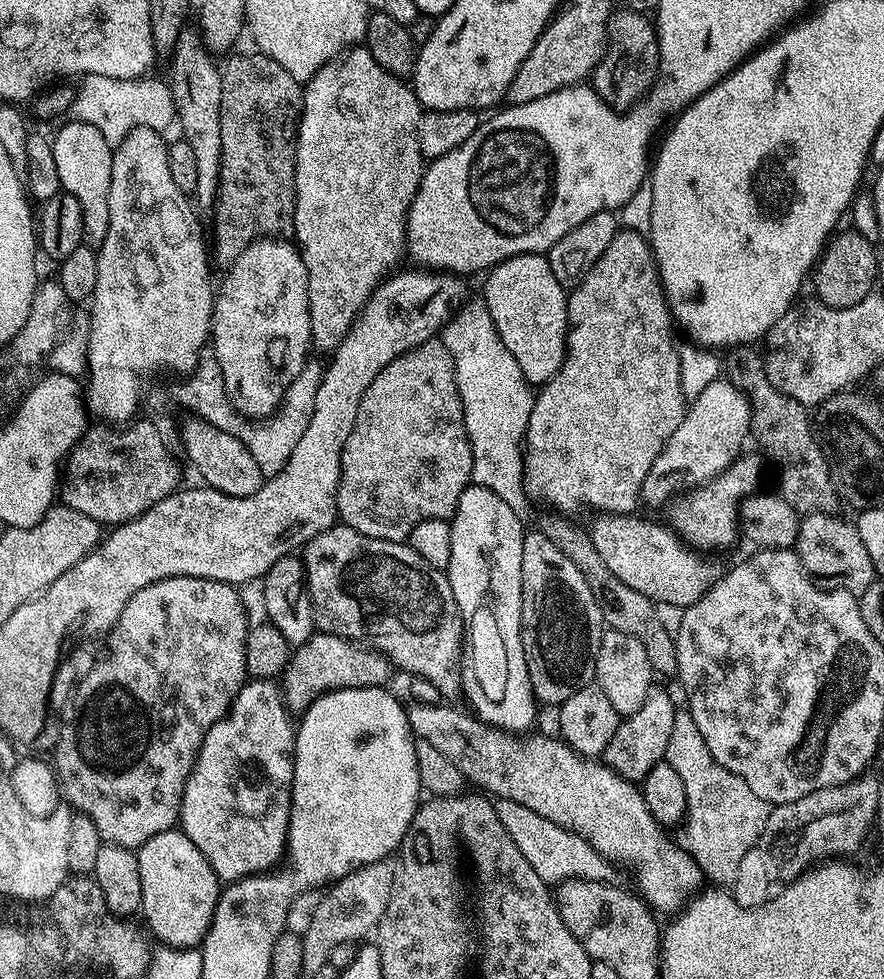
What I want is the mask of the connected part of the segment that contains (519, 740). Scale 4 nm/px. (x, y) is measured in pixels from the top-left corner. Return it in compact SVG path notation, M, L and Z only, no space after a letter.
M409 703L406 708L408 725L412 727L412 734L416 740L430 742L430 746L434 746L434 750L438 750L442 758L450 758L450 762L458 766L469 785L477 784L480 787L477 789L493 797L513 800L534 810L534 814L554 822L557 827L565 828L568 832L576 832L598 855L613 865L625 864L626 867L633 868L637 872L636 884L640 887L639 895L644 903L657 913L675 914L701 891L706 880L704 871L677 843L672 841L671 844L668 841L665 829L652 817L650 810L646 810L643 791L633 781L622 778L599 759L580 756L569 744L565 744L555 735L532 736L533 734L506 732L503 728L493 728L481 723L471 711L463 707L451 708L448 704L451 703Z

